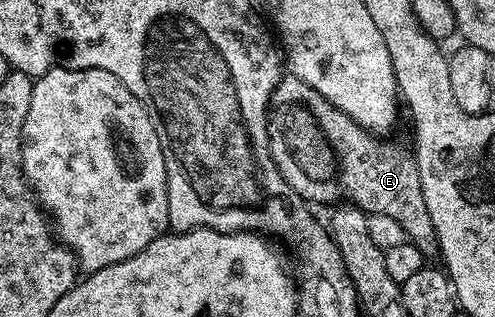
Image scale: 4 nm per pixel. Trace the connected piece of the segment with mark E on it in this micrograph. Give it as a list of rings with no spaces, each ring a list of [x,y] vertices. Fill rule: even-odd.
[[[292,76],[279,79],[277,88],[271,94],[268,111],[267,132],[270,140],[268,157],[277,164],[281,176],[291,185],[295,193],[300,194],[308,203],[331,202],[347,203],[359,206],[365,213],[389,216],[405,228],[408,239],[423,249],[424,255],[436,253],[437,243],[433,224],[429,220],[429,210],[425,208],[425,196],[421,192],[419,169],[414,157],[391,142],[383,142],[382,137],[364,130],[341,108],[337,108],[315,88],[307,86],[305,81]]]

